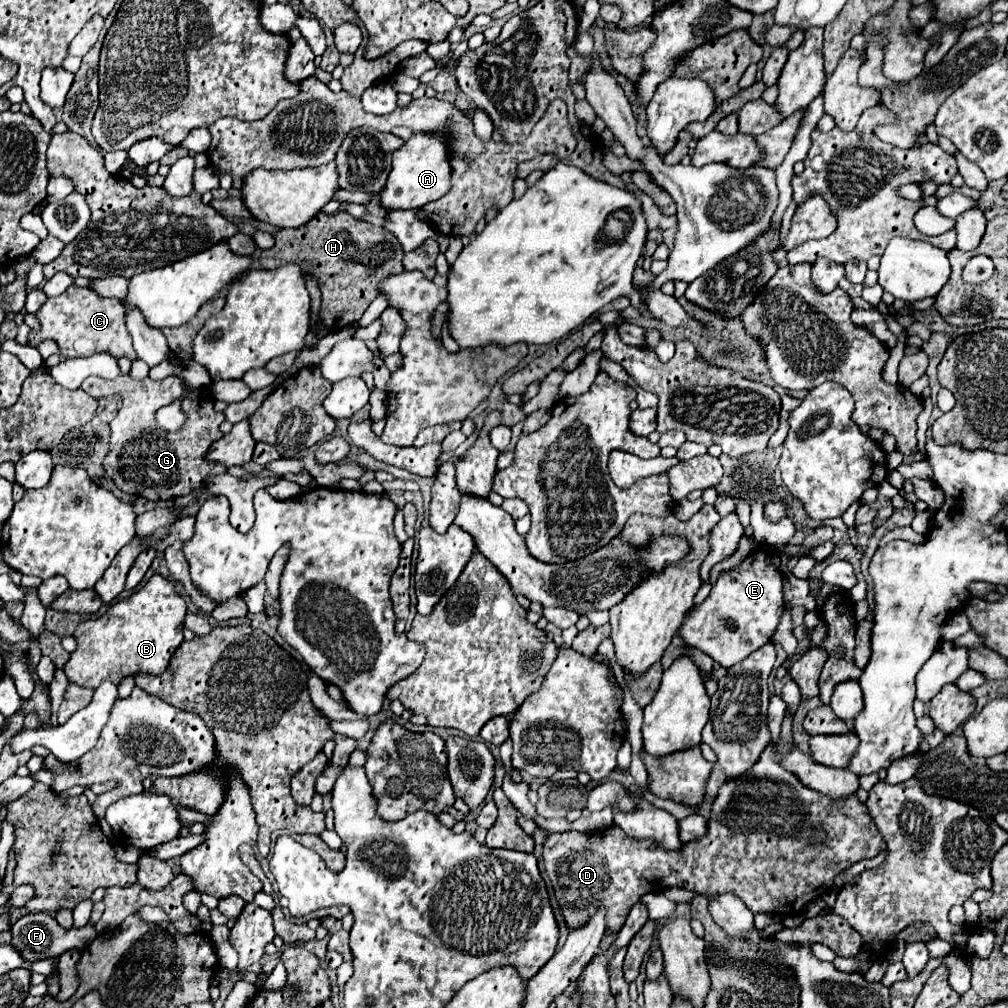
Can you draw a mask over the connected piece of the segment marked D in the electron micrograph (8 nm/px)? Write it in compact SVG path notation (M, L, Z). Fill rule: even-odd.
M765 748L755 766L751 766L745 774L727 780L719 788L719 794L711 804L711 816L707 818L707 832L703 838L691 840L679 850L665 850L653 840L635 840L625 836L625 832L621 832L617 826L609 826L599 834L563 832L547 836L543 844L543 860L569 930L585 924L585 920L589 920L589 916L593 916L593 912L605 904L609 916L609 928L605 934L609 934L623 926L631 906L643 894L647 894L647 886L651 890L679 886L703 894L705 898L731 892L739 896L753 914L799 914L807 908L809 902L833 886L833 880L839 872L847 870L863 858L875 858L885 848L887 844L869 818L867 806L861 804L857 796L851 796L849 800L829 800L827 796L805 788L791 772L775 762L771 748ZM817 828L823 828L823 840L817 840Z

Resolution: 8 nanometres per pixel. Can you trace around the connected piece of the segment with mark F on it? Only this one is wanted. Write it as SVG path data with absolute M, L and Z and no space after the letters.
M29 912L11 926L11 936L13 936L11 946L23 956L23 960L29 960L33 964L33 962L45 960L45 958L59 958L67 950L83 950L87 944L91 944L95 940L97 930L93 924L87 924L85 928L79 928L79 930L77 928L65 930L57 924L57 920L51 914Z

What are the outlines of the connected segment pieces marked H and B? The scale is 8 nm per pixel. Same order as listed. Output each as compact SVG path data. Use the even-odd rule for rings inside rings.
M339 210L331 216L321 212L319 218L295 230L279 230L275 234L275 246L263 250L259 262L269 270L283 264L301 264L305 272L315 276L323 292L321 320L333 332L355 324L363 316L371 300L377 298L377 284L387 276L403 272L401 258L403 248L391 232Z
M161 574L151 576L151 580L127 600L109 606L105 614L89 618L77 626L77 650L65 664L65 676L79 686L97 688L103 680L119 684L121 678L135 676L137 672L161 674L183 642L185 614L185 598L175 592L173 582Z

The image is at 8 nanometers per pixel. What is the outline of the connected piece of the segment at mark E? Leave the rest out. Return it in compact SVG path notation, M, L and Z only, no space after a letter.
M757 548L733 568L733 572L721 574L707 600L689 612L679 634L689 646L699 648L727 668L765 646L775 634L783 612L785 600L781 570L773 564L767 548Z

